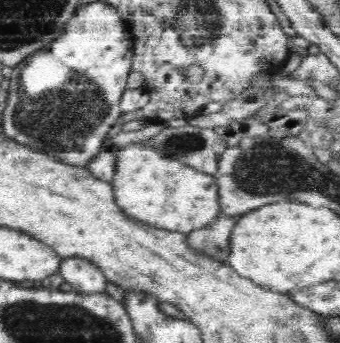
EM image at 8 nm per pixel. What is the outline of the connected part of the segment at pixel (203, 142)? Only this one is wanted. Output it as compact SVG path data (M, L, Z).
M189 123L181 127L167 126L153 137L139 141L139 145L212 175L227 147L227 143L212 128L196 127Z

